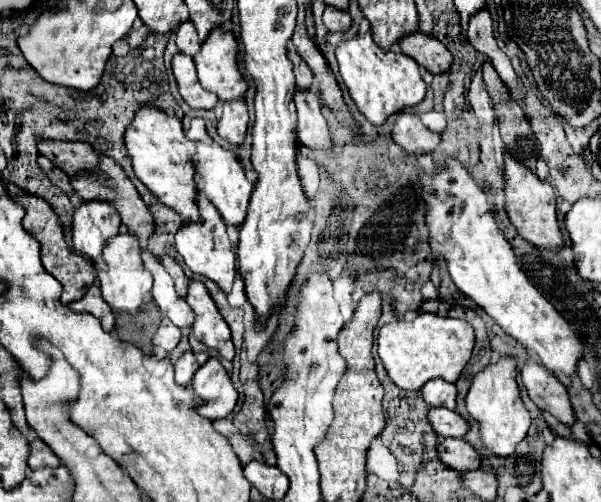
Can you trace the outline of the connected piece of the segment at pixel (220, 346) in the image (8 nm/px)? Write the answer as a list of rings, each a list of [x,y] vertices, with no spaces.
[[[191,280],[189,284],[189,306],[195,312],[195,324],[193,324],[195,338],[207,344],[209,348],[215,348],[225,360],[231,362],[235,350],[233,350],[229,326],[219,314],[207,288],[197,280]]]

